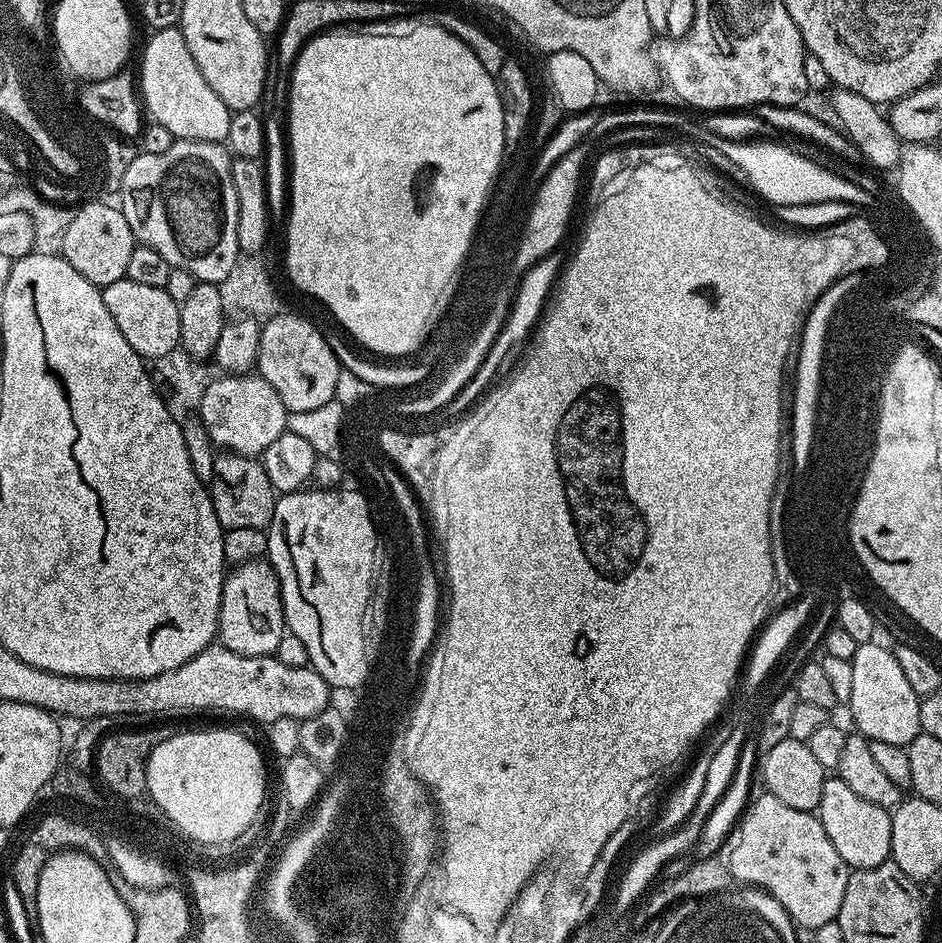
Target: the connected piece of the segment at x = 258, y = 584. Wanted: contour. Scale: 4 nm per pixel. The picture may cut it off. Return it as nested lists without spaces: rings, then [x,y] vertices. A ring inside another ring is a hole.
[[[267,559],[248,560],[224,577],[220,599],[218,640],[234,654],[243,656],[271,656],[278,650],[278,642],[286,634],[284,610],[276,583],[276,574]]]

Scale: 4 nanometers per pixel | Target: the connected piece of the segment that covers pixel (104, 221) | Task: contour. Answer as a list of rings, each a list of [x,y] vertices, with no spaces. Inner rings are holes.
[[[92,198],[73,211],[70,226],[66,226],[64,231],[60,252],[64,260],[70,262],[70,266],[74,266],[78,274],[82,274],[82,278],[94,285],[103,286],[127,277],[130,254],[136,247],[137,238],[119,207],[115,203],[103,204]]]

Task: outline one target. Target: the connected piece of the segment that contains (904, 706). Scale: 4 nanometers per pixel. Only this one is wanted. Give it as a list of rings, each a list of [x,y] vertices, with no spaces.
[[[869,642],[857,647],[852,659],[854,682],[852,684],[847,711],[852,711],[855,731],[868,737],[869,741],[894,742],[908,745],[922,730],[920,726],[921,697],[914,694],[902,666],[894,658],[891,647]]]

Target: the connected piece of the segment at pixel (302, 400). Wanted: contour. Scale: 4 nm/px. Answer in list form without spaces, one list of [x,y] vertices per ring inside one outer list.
[[[284,310],[263,321],[256,368],[258,375],[270,382],[274,390],[278,390],[278,398],[282,398],[289,412],[314,410],[317,406],[324,406],[326,402],[337,399],[336,387],[340,384],[342,367],[328,345],[325,334],[304,316],[295,316]]]

